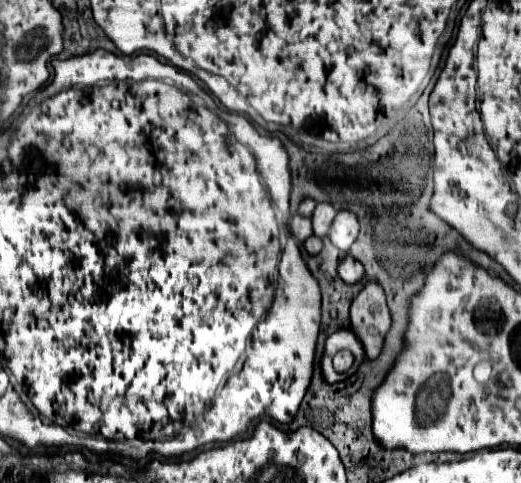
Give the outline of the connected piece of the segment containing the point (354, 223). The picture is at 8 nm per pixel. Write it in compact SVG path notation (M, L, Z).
M340 210L328 236L336 248L340 248L342 252L348 252L354 240L358 238L358 232L360 232L358 216L352 210Z

